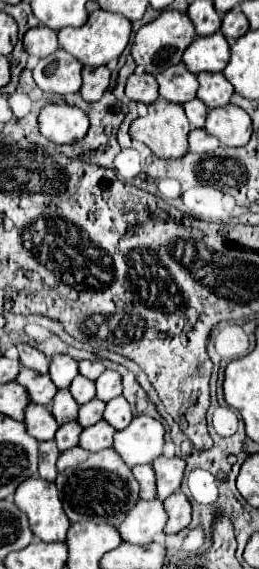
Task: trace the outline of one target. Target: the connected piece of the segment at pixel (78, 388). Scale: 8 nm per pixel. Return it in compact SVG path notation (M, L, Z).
M79 375L77 379L73 379L69 391L71 391L73 399L75 399L79 405L83 405L83 403L87 403L87 401L91 401L91 399L95 397L95 383L89 381L89 379L83 379L83 377Z

